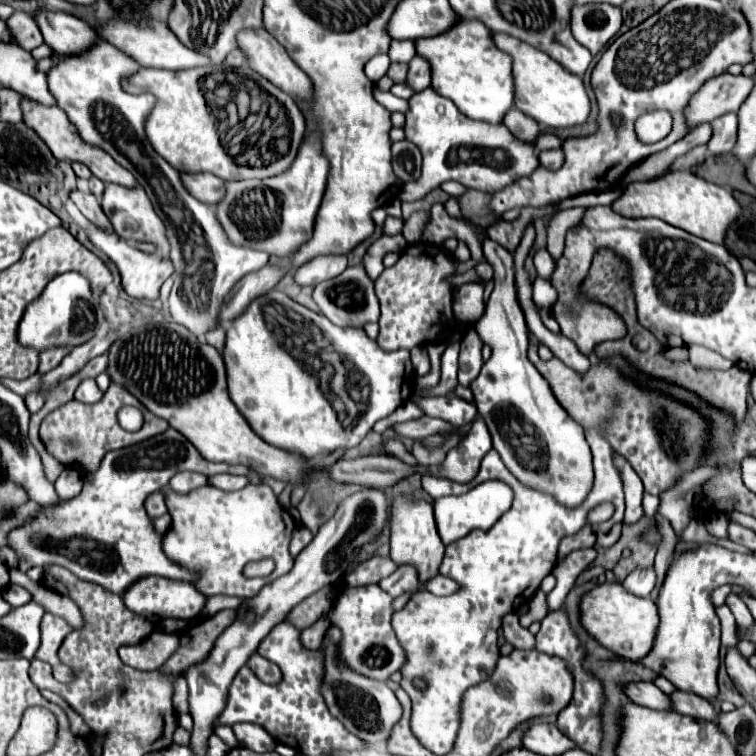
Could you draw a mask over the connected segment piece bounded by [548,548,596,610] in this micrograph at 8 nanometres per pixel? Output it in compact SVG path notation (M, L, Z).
M582 548L582 550L574 550L568 556L558 560L556 570L552 570L552 574L556 576L558 584L548 594L550 610L558 610L562 606L568 590L574 586L576 578L582 574L582 570L586 570L592 564L594 558L596 558L596 550L594 548Z

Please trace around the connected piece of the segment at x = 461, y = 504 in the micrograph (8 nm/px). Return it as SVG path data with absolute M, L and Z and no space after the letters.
M500 480L482 482L462 496L440 498L434 502L434 516L436 516L438 534L444 542L444 546L448 546L450 542L464 538L474 528L482 528L482 530L490 528L490 524L494 524L510 506L512 506L512 488Z

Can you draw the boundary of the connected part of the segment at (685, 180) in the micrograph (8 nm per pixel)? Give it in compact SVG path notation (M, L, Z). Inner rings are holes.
M672 170L670 174L666 172L662 178L632 182L620 194L620 198L612 202L610 208L626 218L660 218L676 228L684 228L690 234L716 244L724 244L724 230L736 220L736 214L740 214L740 206L730 190L716 186L696 174L690 174L690 170Z

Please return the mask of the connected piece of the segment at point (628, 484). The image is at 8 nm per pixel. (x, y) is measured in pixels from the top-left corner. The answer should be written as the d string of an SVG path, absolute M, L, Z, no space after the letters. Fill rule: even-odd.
M614 452L614 466L620 468L620 476L624 482L624 494L626 494L626 514L624 514L624 522L636 522L642 516L642 494L644 494L644 486L640 476L632 470L632 466L628 464L628 460L624 456L620 456L618 452Z

